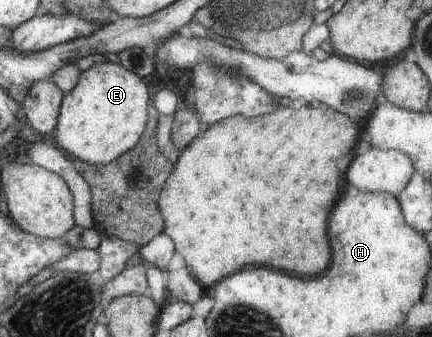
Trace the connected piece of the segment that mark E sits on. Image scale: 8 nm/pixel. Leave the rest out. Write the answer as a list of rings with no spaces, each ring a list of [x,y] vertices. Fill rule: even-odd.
[[[115,63],[91,66],[81,72],[77,85],[64,94],[60,118],[57,120],[57,132],[54,132],[57,146],[74,161],[80,159],[97,167],[113,163],[140,142],[141,136],[148,127],[148,104],[151,104],[150,92],[143,78],[138,78],[137,74]]]

